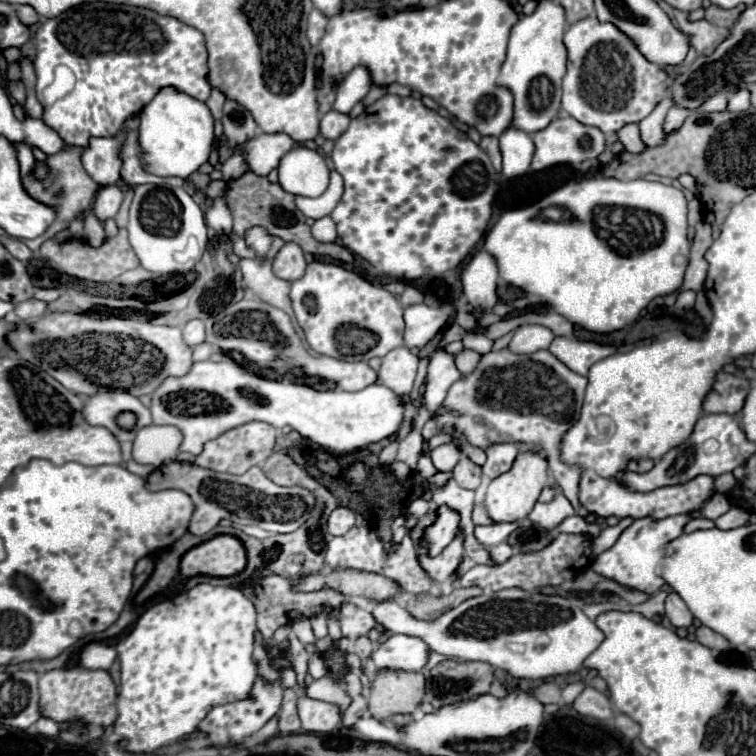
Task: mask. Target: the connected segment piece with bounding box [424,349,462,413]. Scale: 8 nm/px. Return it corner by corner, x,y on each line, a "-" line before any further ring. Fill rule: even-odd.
444,349
434,351
432,361
428,365
428,375
426,375
426,393
424,393
424,403
428,411
436,411
440,403
444,401
448,389
452,387
454,381
458,381
462,373
456,369
452,355
448,355

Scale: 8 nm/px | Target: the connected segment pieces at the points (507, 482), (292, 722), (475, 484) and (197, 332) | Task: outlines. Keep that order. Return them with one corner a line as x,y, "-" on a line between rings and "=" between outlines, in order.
538,451
520,453
510,471
506,471
498,479
490,481
488,491
486,491
486,499
484,499
484,505
488,509
488,517
494,523
522,521
534,509
534,503
538,501
538,495
546,487
548,479
550,479
550,473
548,473
548,463
546,463
544,455
540,455
=
286,689
286,693
284,693
282,709
278,715
278,731
282,735
302,731
302,723
300,723
298,711
296,711
296,691
294,689
=
462,457
458,461
458,465
452,469
452,477
464,489
478,489
482,483
482,469
476,463
472,463
470,459
=
192,319
182,327
182,333
184,333
184,341
190,347
194,347
204,341
204,323
200,319

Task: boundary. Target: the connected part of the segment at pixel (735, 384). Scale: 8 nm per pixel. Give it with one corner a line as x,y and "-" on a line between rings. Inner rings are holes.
718,373
712,391
704,401
706,413
738,415
744,407
744,399
750,391
750,381
730,373

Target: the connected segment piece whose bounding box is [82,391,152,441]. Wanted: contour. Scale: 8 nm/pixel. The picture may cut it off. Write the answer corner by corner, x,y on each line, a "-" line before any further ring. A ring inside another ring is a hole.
108,391
108,393
92,395
86,399
86,407
82,413
90,425
100,425
100,427
110,429
118,441
132,441
138,429
152,425
150,409
142,405
138,397
126,395
126,391
-
124,411
132,411
138,417
132,431
124,431
116,425
118,413
124,413

